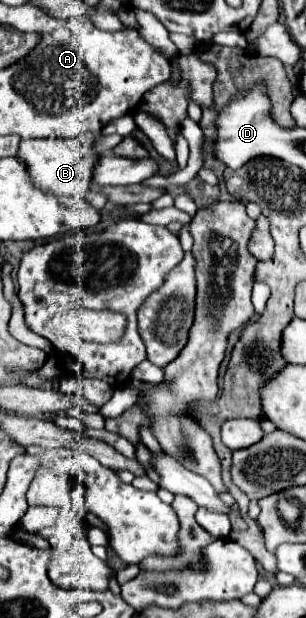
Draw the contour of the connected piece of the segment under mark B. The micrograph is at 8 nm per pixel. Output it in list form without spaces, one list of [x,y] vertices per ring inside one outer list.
[[[82,134],[82,138],[38,138],[38,140],[22,140],[18,158],[28,166],[28,172],[34,180],[34,184],[46,192],[68,196],[68,194],[86,194],[92,184],[92,172],[98,164],[98,152],[94,150],[94,142],[100,134]]]

